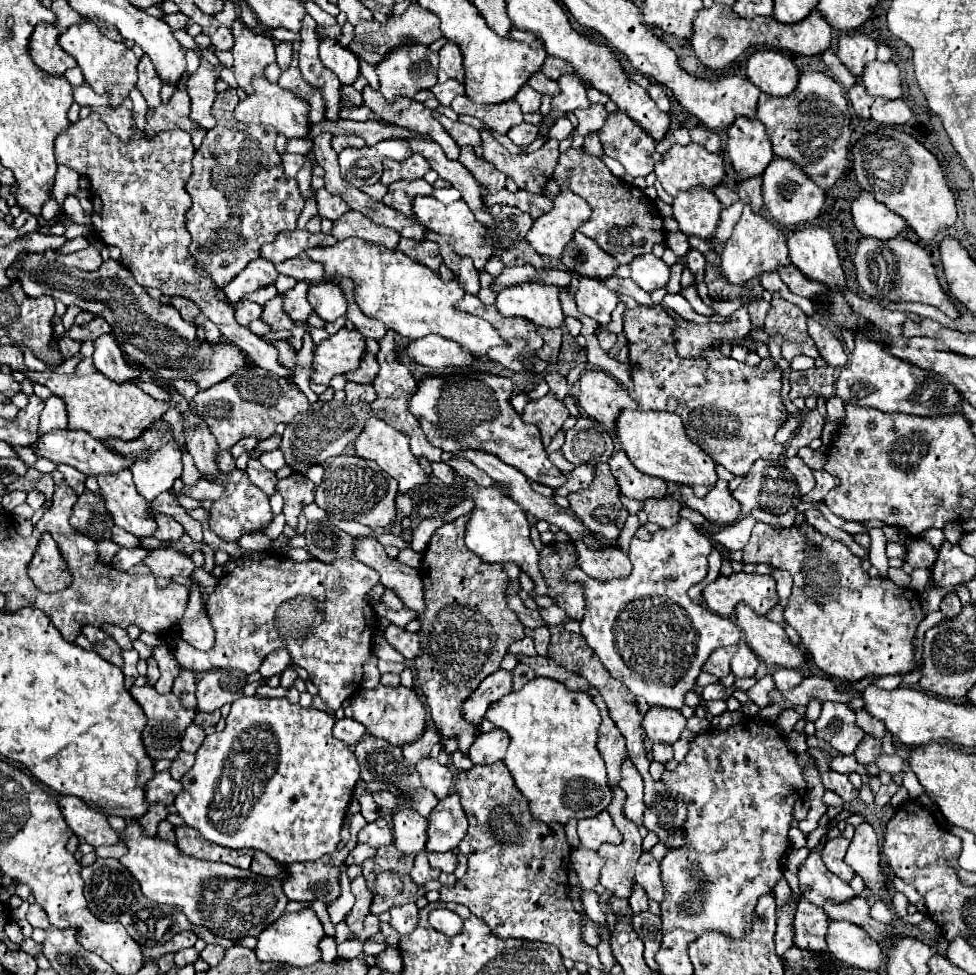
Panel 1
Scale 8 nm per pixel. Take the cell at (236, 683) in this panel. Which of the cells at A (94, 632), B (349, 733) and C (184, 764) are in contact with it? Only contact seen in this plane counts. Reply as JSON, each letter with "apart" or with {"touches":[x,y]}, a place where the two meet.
{"A":"apart","B":"apart","C":"apart"}

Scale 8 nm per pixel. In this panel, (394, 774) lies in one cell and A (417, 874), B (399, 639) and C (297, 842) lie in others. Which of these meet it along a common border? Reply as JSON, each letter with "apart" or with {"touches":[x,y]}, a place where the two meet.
{"A":"apart","B":"apart","C":{"touches":[357,764]}}

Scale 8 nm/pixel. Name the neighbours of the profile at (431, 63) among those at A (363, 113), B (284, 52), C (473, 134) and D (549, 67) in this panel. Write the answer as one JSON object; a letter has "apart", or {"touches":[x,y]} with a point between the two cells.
{"A":"apart","B":"apart","C":"apart","D":"apart"}

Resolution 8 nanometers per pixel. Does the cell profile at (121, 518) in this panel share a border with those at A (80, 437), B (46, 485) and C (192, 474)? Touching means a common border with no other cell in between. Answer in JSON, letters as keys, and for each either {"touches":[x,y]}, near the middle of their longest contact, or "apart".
{"A":{"touches":[113,472]},"B":"apart","C":"apart"}

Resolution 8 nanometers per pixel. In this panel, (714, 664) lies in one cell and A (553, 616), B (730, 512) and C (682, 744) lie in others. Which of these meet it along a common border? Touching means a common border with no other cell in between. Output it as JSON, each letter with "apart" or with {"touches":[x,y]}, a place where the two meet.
{"A":"apart","B":"apart","C":"apart"}

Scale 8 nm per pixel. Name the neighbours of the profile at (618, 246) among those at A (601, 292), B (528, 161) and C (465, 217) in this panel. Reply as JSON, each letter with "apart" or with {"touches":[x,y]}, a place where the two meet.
{"A":"apart","B":{"touches":[555,166]},"C":"apart"}

